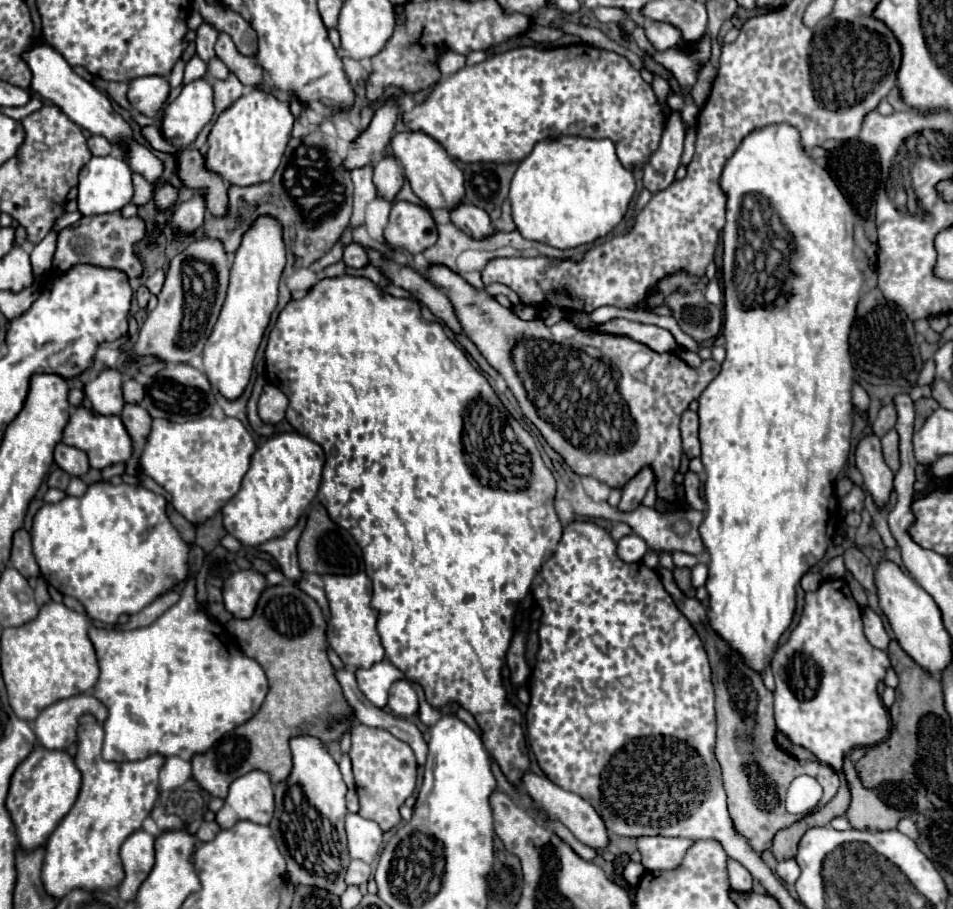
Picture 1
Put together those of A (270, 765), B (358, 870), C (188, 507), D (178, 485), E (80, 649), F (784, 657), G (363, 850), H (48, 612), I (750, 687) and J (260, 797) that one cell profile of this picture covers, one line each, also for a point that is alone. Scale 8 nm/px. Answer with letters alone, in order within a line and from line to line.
A
B
C D
E H
F
G
I
J

